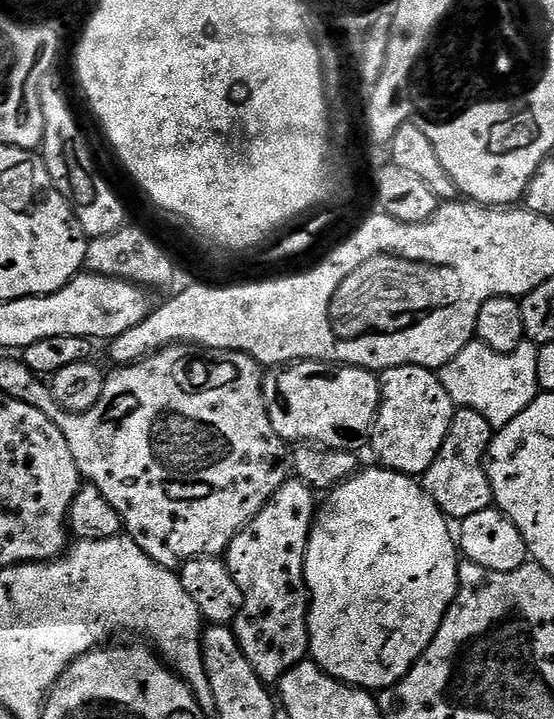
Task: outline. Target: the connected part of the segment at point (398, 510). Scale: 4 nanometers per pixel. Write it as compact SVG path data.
M375 466L365 467L351 476L344 484L331 489L328 496L319 505L312 521L312 530L309 534L308 549L304 559L304 581L308 583L310 603L308 606L308 647L310 656L319 664L328 675L335 680L343 680L345 684L353 685L365 690L387 690L398 683L418 662L418 658L430 646L434 634L438 634L438 626L442 626L442 618L448 607L454 602L458 582L458 570L462 563L461 553L458 551L458 540L448 527L450 521L444 511L434 503L430 494L419 479L404 476L400 472L392 472L389 468Z

